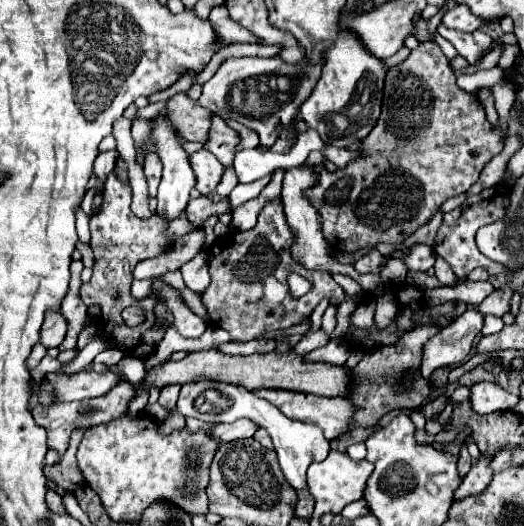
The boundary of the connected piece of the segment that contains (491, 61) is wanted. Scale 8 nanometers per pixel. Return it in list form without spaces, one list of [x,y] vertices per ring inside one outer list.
[[[499,42],[497,43],[491,51],[484,56],[484,58],[476,65],[470,65],[467,68],[455,70],[456,77],[459,77],[463,74],[473,74],[480,70],[490,69],[498,64],[502,51],[504,49],[504,44]]]

